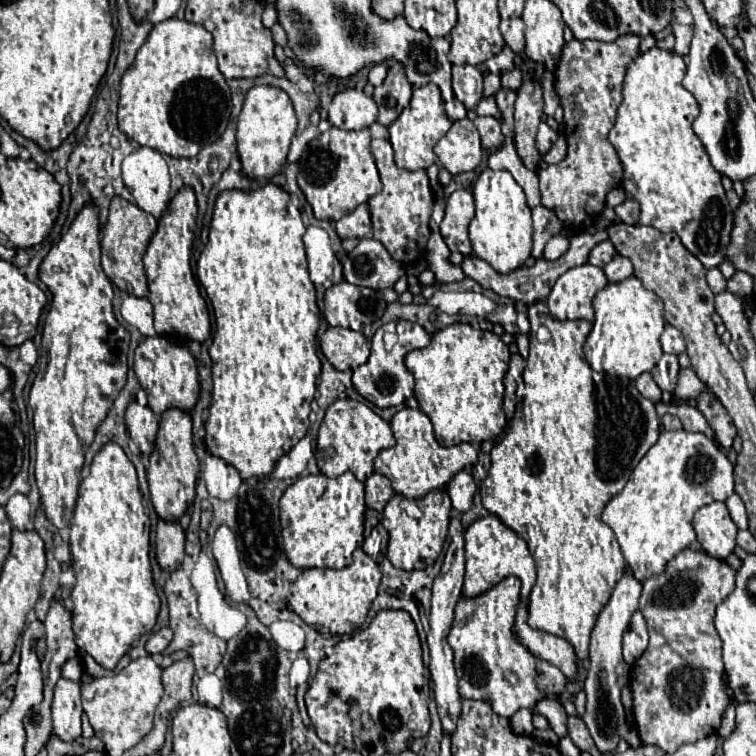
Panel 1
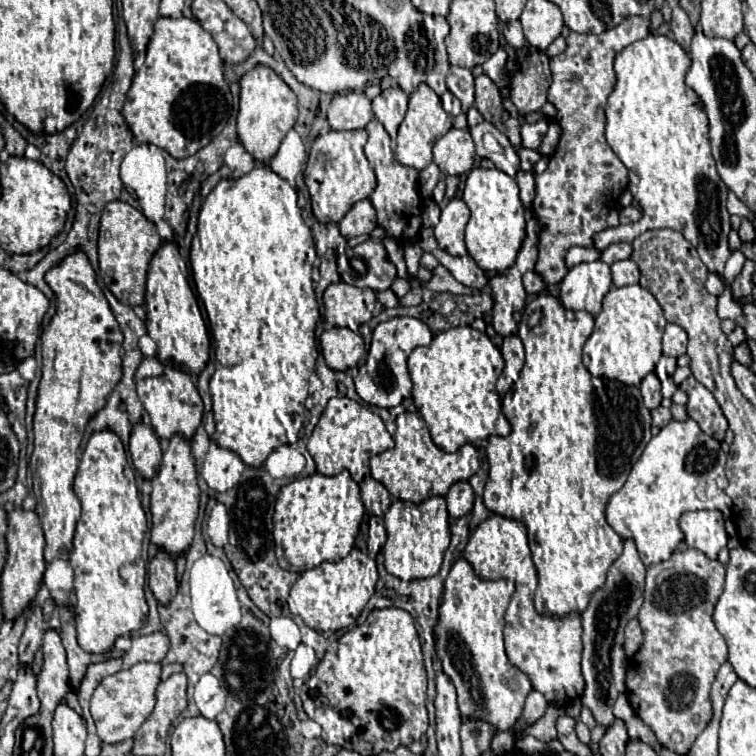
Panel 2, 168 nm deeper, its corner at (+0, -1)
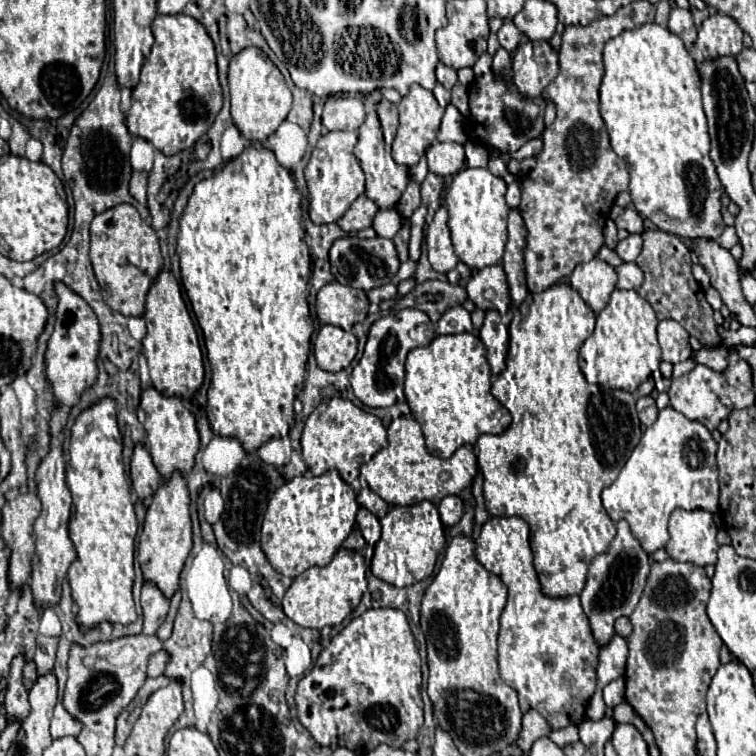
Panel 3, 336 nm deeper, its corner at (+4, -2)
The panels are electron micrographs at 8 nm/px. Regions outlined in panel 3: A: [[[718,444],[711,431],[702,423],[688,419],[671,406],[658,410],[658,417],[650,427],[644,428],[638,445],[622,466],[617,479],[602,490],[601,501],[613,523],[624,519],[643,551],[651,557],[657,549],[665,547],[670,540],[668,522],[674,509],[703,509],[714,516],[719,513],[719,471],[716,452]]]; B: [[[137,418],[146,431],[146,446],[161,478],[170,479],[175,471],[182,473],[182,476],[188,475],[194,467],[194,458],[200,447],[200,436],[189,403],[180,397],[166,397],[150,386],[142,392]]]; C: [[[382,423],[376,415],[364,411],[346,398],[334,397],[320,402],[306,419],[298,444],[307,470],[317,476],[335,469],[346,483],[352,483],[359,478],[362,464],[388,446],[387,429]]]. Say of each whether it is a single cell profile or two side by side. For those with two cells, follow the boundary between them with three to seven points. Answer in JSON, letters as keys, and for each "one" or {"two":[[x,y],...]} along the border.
{"A":"one","B":"one","C":"one"}

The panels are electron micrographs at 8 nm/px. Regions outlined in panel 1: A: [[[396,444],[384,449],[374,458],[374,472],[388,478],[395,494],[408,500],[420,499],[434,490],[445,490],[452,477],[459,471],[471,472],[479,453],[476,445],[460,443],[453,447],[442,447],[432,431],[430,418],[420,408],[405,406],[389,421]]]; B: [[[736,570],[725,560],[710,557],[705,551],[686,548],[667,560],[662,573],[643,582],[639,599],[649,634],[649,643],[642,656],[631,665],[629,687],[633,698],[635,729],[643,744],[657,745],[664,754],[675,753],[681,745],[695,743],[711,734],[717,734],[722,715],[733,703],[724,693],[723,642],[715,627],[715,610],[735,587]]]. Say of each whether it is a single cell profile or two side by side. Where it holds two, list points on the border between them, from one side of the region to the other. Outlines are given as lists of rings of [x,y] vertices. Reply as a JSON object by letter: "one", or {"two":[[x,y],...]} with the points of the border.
{"A":"one","B":"one"}

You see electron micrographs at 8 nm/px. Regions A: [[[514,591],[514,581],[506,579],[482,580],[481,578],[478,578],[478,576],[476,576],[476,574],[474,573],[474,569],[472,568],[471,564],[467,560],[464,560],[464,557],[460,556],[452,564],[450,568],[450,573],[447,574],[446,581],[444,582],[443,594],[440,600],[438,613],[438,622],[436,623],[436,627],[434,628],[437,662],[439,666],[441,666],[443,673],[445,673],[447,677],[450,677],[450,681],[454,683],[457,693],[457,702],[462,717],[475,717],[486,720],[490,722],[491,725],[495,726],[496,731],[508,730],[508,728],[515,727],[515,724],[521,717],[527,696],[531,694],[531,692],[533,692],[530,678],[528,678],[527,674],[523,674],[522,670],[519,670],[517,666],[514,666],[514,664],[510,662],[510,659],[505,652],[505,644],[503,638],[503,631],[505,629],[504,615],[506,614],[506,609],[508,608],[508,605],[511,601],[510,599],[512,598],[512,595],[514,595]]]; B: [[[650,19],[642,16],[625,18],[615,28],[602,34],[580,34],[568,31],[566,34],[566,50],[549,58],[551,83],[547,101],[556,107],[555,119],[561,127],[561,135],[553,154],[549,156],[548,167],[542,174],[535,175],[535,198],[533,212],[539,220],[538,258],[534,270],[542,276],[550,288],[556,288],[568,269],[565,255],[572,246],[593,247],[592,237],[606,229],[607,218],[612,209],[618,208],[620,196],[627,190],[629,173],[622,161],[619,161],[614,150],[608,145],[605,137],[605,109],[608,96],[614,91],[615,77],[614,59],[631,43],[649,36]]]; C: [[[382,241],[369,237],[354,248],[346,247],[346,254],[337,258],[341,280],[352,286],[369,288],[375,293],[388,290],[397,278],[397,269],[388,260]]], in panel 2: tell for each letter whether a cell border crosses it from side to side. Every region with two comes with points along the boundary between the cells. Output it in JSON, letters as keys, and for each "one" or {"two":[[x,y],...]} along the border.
{"A":"one","B":"one","C":"one"}

